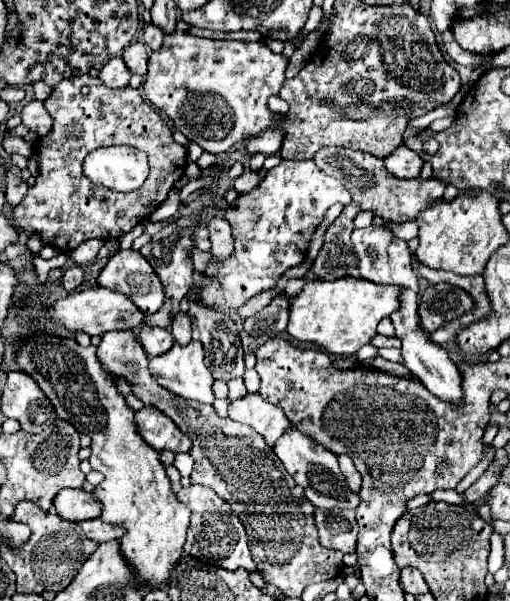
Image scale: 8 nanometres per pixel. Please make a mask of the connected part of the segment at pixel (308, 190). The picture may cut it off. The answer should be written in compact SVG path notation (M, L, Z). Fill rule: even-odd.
M281 161L277 167L269 169L265 179L255 189L251 189L249 193L241 193L235 203L225 209L225 219L229 221L235 239L233 257L227 257L225 261L221 261L219 257L211 257L205 269L205 277L195 283L195 291L187 295L187 301L201 301L203 305L217 309L239 309L253 295L277 285L277 281L289 267L295 267L305 261L313 233L323 221L325 211L333 203L349 205L351 193L337 179L321 173L315 161Z

